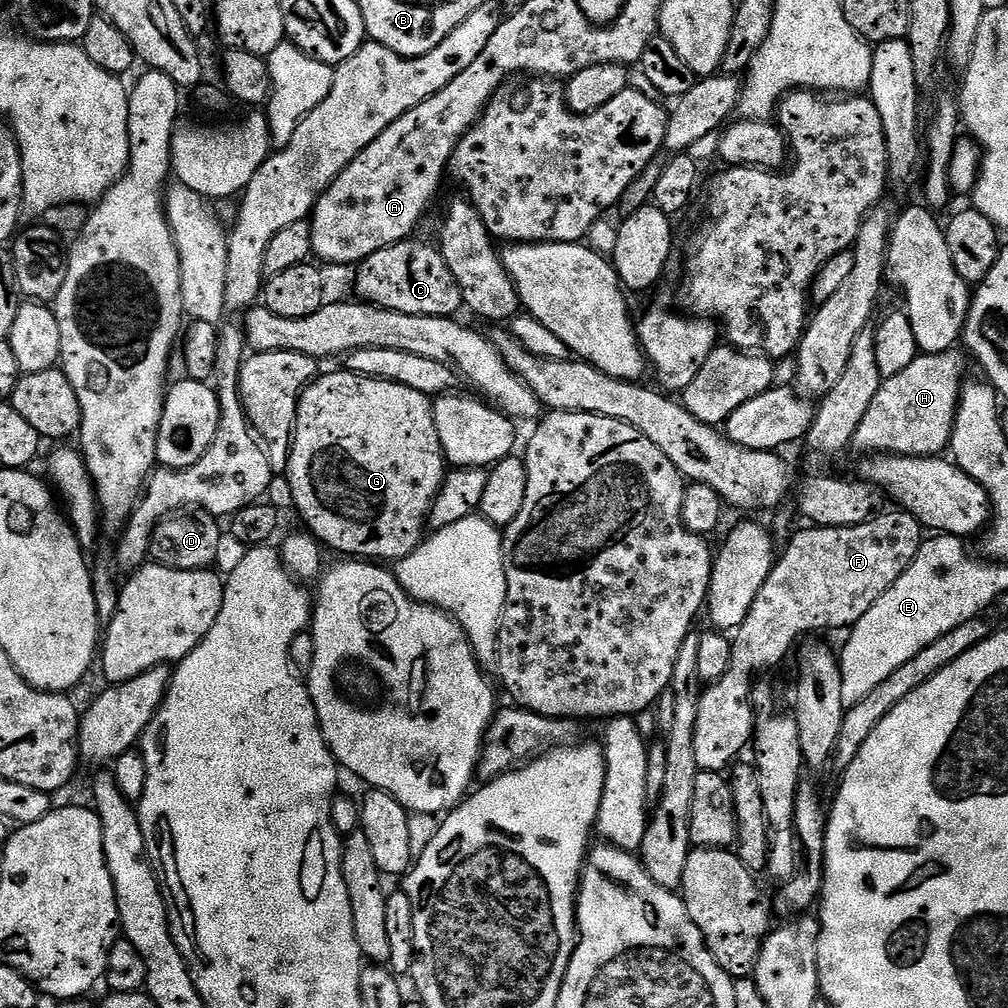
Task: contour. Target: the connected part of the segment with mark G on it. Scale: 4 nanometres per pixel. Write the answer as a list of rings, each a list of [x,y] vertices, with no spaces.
[[[341,370],[317,375],[316,379],[304,389],[300,396],[300,405],[296,411],[296,426],[292,430],[292,449],[288,455],[286,479],[292,504],[298,515],[304,519],[303,527],[314,539],[320,541],[325,549],[333,548],[341,552],[344,558],[363,558],[368,562],[395,562],[406,558],[425,539],[428,511],[442,486],[446,475],[446,459],[439,441],[438,430],[435,429],[435,418],[432,413],[433,401],[429,397],[418,394],[418,390],[410,390],[410,386],[402,386],[389,380],[375,380],[369,376],[360,376],[356,372]]]

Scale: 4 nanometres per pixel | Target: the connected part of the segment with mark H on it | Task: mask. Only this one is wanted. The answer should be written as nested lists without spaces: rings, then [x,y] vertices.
[[[960,350],[950,352],[925,352],[910,362],[910,366],[899,369],[898,374],[881,383],[874,402],[866,410],[862,422],[852,438],[852,444],[861,448],[864,454],[891,454],[893,456],[935,456],[952,443],[952,423],[956,420],[956,407],[960,405],[960,389],[965,383],[964,356]]]

